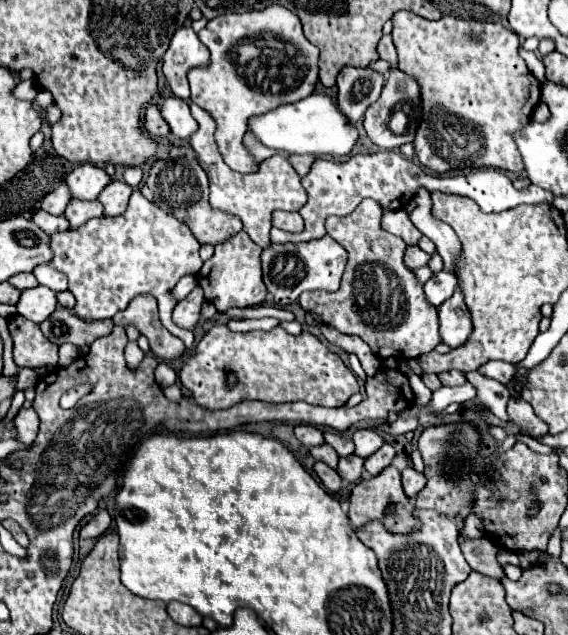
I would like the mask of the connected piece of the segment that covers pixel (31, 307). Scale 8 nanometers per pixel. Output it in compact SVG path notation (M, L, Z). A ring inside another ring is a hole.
M38 285L34 289L26 289L20 293L16 309L22 317L26 317L34 323L40 323L56 309L56 293L42 285Z

